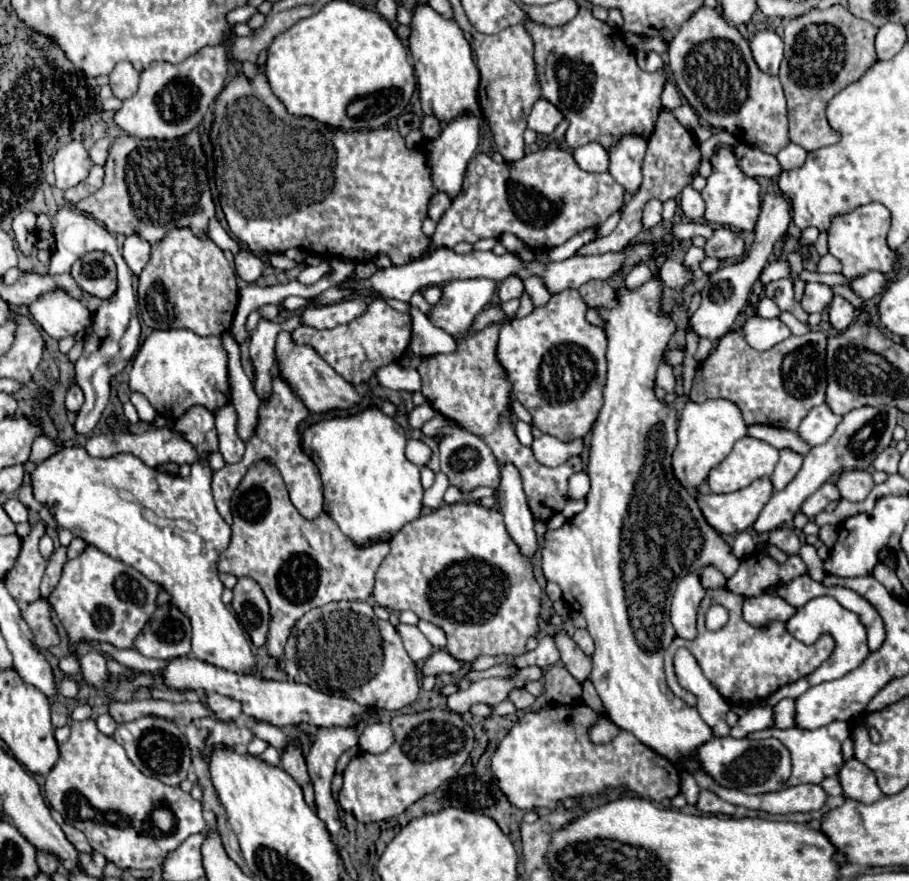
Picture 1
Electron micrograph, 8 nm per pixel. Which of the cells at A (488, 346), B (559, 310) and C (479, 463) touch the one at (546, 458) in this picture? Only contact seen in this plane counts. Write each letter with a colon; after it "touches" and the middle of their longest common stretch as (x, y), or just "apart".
A: touches (545, 464)
B: touches (563, 440)
C: apart

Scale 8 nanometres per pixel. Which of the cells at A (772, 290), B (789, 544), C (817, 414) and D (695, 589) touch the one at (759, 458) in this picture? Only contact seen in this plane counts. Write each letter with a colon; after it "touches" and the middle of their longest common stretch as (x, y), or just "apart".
A: apart
B: apart
C: apart
D: apart

